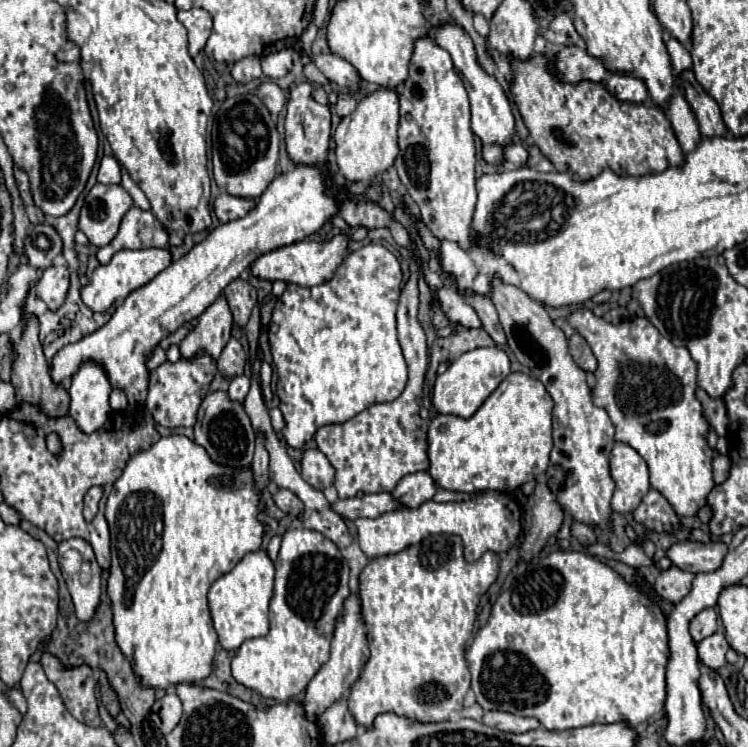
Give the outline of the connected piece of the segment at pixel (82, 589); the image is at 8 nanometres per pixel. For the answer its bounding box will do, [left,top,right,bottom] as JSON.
[60,539,102,621]

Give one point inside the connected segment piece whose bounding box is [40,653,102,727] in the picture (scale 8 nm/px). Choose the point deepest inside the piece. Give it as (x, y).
(76, 686)

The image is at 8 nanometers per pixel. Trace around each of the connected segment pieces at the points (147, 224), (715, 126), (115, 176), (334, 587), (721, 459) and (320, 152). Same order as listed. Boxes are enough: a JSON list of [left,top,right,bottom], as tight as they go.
[[96,205,168,263],[682,71,728,137],[98,157,120,185],[232,527,350,701],[714,455,730,485],[286,83,330,165]]

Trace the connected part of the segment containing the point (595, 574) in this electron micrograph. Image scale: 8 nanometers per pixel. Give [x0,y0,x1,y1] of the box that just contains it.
[464,550,668,731]

